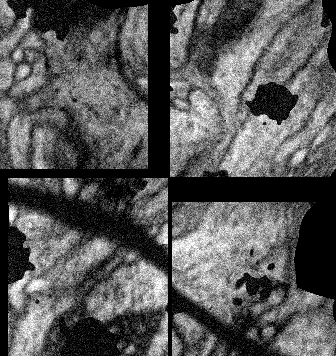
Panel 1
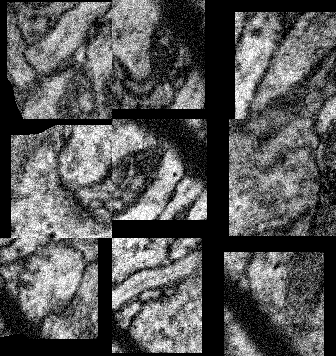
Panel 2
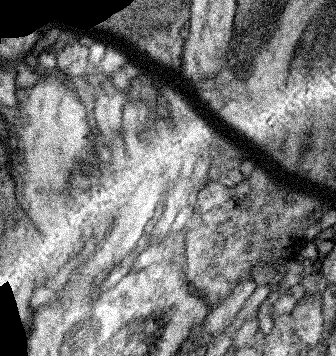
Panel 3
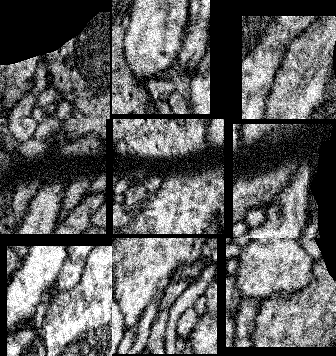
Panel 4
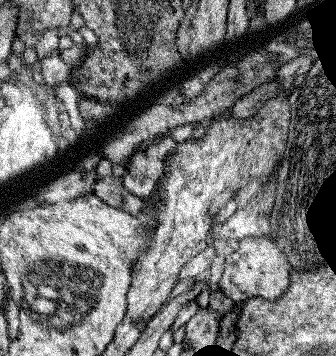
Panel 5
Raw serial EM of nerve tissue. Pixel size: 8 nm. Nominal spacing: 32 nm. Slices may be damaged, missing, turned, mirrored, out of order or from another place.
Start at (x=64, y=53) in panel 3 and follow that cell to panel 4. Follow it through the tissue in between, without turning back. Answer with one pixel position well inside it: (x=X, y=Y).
(x=23, y=124)

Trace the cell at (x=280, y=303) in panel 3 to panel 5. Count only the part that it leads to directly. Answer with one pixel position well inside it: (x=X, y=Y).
(x=184, y=316)

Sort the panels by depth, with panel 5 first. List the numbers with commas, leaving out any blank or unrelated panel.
5, 2, 4, 1, 3

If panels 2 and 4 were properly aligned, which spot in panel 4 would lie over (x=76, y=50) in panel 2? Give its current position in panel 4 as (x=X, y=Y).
(x=33, y=319)

